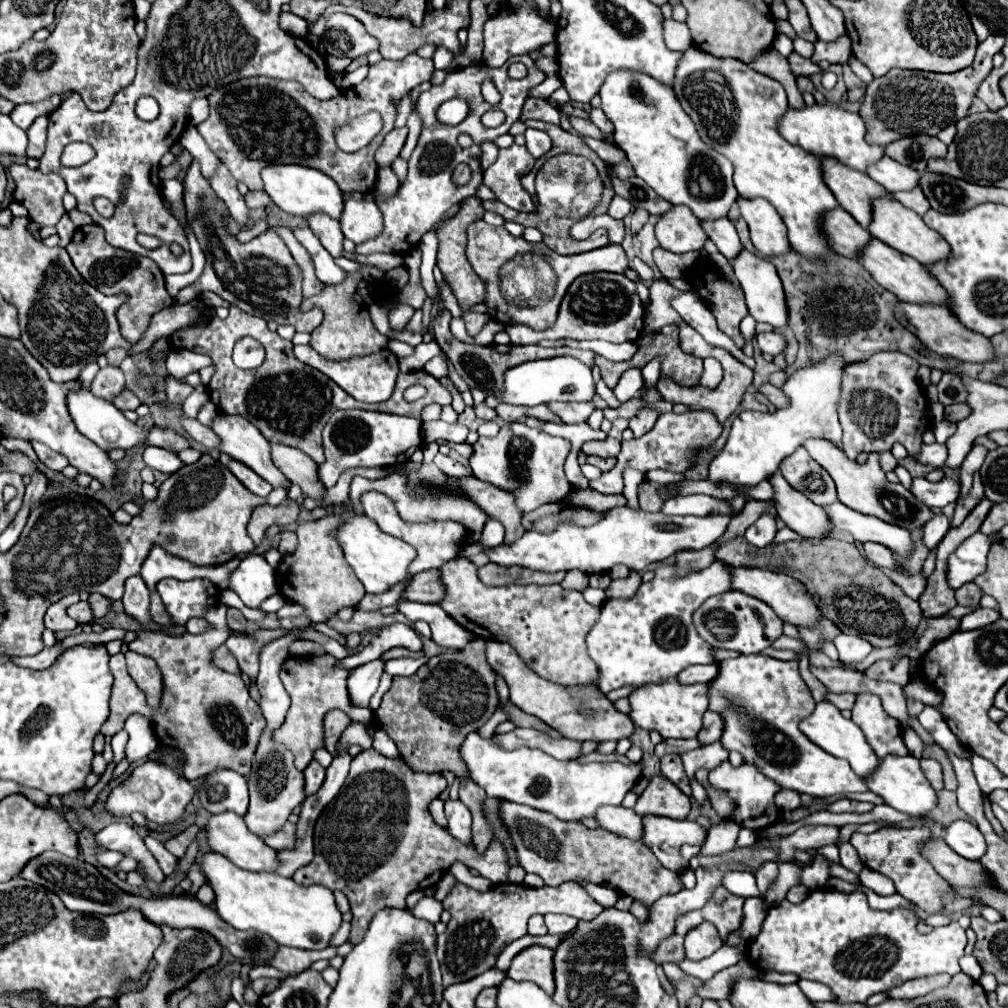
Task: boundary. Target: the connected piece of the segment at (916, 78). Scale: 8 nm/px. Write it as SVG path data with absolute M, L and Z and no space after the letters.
M990 35L984 39L978 49L972 65L968 69L962 69L960 73L928 73L928 71L910 71L910 69L892 69L886 73L886 77L874 79L866 87L866 97L860 105L860 117L866 123L866 141L870 145L888 145L900 137L908 135L936 135L940 129L958 123L970 109L970 103L976 95L978 85L984 81L984 77L992 71L992 57L1002 51L1004 47L1002 35Z

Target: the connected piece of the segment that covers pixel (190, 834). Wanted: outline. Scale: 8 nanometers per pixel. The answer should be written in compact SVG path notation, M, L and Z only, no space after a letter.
M190 825L190 827L186 827L180 835L168 839L168 841L164 843L164 847L166 847L170 853L174 853L178 859L182 859L184 853L186 853L186 849L188 849L188 845L194 841L196 833L198 833L198 827L196 827L196 825Z

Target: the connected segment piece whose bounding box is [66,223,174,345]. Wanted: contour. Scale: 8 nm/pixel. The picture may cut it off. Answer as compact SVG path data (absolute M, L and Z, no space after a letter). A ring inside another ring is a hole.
M96 223L78 227L74 231L74 237L72 237L70 245L66 247L66 251L72 257L72 263L78 269L78 273L100 293L104 293L104 295L128 293L130 295L130 299L120 307L120 313L116 313L116 315L120 321L122 335L132 345L146 331L150 317L156 311L170 307L174 303L174 299L168 295L168 291L164 287L164 275L162 275L162 271L158 271L158 265L148 257L140 257L140 255L128 253L124 249L114 249L112 245L108 245L104 239L104 229L100 229L100 225L96 225Z

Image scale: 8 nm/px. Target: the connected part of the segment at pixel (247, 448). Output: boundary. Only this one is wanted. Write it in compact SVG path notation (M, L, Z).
M218 413L212 421L212 431L220 439L218 449L222 453L242 461L274 487L290 485L290 481L272 465L270 443L248 419L242 415Z

